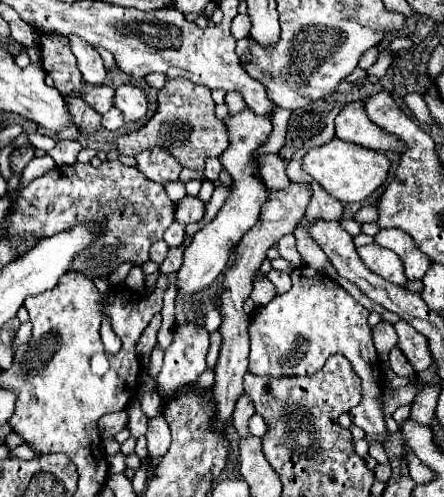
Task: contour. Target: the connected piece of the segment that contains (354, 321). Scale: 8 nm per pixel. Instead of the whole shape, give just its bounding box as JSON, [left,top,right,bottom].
[249,265,387,441]

